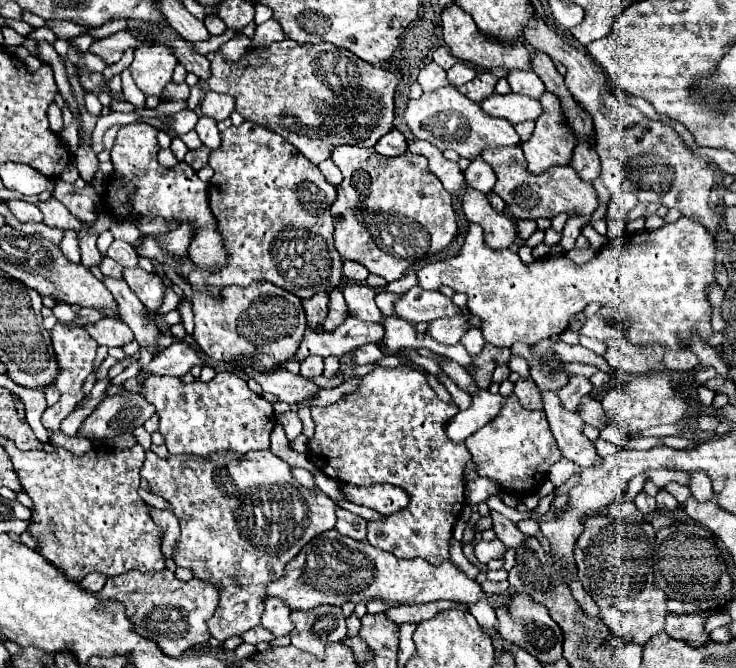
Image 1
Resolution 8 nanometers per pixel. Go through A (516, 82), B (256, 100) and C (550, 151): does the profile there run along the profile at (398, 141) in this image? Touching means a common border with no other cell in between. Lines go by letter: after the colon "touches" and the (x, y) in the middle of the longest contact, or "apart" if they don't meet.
A: apart
B: touches (381, 137)
C: apart

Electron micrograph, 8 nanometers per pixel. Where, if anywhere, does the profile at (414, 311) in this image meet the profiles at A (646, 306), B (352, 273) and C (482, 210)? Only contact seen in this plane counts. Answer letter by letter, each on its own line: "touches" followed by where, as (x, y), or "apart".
A: touches (426, 289)
B: apart
C: apart

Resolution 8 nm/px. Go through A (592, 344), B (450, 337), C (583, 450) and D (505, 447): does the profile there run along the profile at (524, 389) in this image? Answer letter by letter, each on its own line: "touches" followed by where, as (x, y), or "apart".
A: apart
B: apart
C: touches (542, 400)
D: touches (523, 406)

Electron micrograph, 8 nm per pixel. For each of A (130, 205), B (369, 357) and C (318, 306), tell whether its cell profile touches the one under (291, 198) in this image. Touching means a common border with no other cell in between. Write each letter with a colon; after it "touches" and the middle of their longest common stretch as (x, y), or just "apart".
A: touches (218, 234)
B: apart
C: touches (315, 293)

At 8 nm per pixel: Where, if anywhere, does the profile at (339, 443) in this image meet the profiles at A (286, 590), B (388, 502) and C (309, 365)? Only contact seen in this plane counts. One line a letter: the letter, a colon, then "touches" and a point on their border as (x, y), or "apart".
A: touches (404, 557)
B: touches (385, 483)
C: apart

